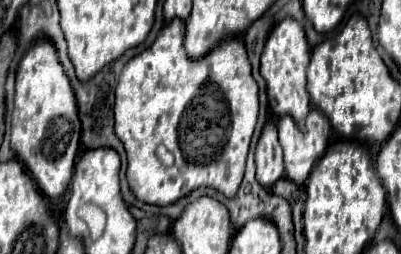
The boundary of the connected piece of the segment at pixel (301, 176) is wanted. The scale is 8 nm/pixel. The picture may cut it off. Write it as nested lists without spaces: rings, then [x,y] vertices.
[[[316,108],[306,118],[306,132],[300,132],[290,116],[282,116],[278,120],[278,136],[284,152],[288,180],[292,180],[294,184],[306,182],[314,164],[322,158],[322,152],[326,152],[330,134],[330,122]]]

